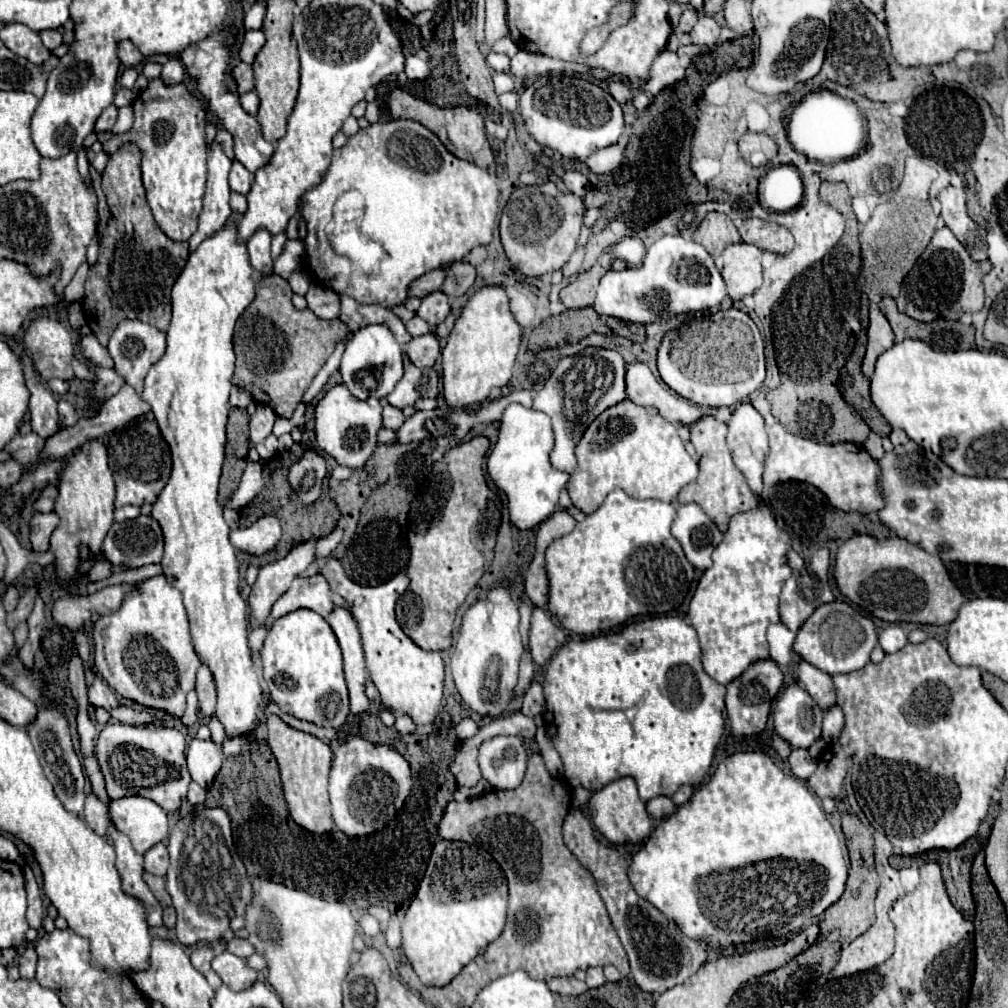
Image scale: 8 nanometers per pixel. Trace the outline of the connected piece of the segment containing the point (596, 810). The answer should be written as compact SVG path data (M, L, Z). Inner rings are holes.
M622 777L616 779L612 783L608 783L606 787L602 787L600 791L596 791L590 797L588 803L588 815L594 823L594 827L610 841L610 843L640 843L650 835L652 829L652 817L654 819L664 819L668 815L672 815L676 811L676 805L670 797L660 795L650 799L648 803L644 803L638 797L638 787L636 781L632 777ZM648 809L648 811L646 811Z

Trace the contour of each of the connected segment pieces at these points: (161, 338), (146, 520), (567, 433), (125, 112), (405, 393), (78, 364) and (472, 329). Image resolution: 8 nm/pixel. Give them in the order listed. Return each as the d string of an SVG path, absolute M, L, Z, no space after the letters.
M122 321L112 337L110 337L110 343L108 343L108 351L116 363L116 371L126 379L126 383L130 383L136 393L140 395L142 389L144 389L144 379L146 379L146 373L148 369L164 355L166 351L166 333L164 331L158 331L156 327L148 325L148 323L142 323L142 321Z
M140 515L126 523L114 523L104 539L102 551L112 565L138 569L160 563L162 545L160 525L152 517Z
M586 347L578 355L564 357L550 375L550 379L544 383L542 391L538 391L538 395L534 397L534 409L550 415L552 419L556 445L550 453L550 463L556 469L572 473L576 467L574 445L580 441L586 427L604 409L626 399L624 373L626 373L626 363L620 353L598 347Z
M128 105L128 107L122 107L122 109L118 111L118 121L116 121L116 125L112 127L112 133L114 133L114 135L126 133L130 127L132 127L132 107Z
M404 357L404 377L396 385L396 389L386 397L386 401L392 407L398 407L398 409L414 405L418 401L418 397L420 397L420 393L418 393L420 379L422 379L422 369L416 369L408 361L408 357Z
M74 359L74 361L72 361L72 367L74 367L74 373L76 373L78 379L84 379L84 381L92 381L92 379L94 379L94 375L92 375L92 371L90 371L90 365L88 365L86 361Z
M500 285L480 287L456 319L448 343L442 351L444 397L450 407L482 403L492 387L504 387L512 377L514 359L522 341L522 327L510 311L510 299Z

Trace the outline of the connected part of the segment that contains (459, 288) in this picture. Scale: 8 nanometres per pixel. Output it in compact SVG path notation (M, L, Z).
M454 261L450 265L444 265L444 271L446 271L446 277L444 277L444 283L440 285L440 291L446 293L448 297L464 295L474 285L476 269L466 261Z

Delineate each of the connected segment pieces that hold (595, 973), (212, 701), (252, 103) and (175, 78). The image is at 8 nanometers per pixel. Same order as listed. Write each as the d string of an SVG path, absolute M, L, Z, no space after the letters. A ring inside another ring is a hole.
M592 967L592 969L586 971L586 981L584 983L588 985L588 989L596 989L596 987L600 987L600 985L606 983L606 977L604 977L604 973L602 973L600 967Z
M204 663L198 669L196 693L198 693L198 699L200 699L202 715L214 715L214 709L216 709L216 685L214 685L214 677L212 677L208 665L204 665Z
M248 91L248 93L240 95L240 103L242 103L242 107L244 107L244 109L246 109L250 115L256 115L258 105L260 105L256 91Z
M171 57L168 62L163 65L161 73L162 79L170 85L181 83L184 81L186 71L184 65L178 58Z

